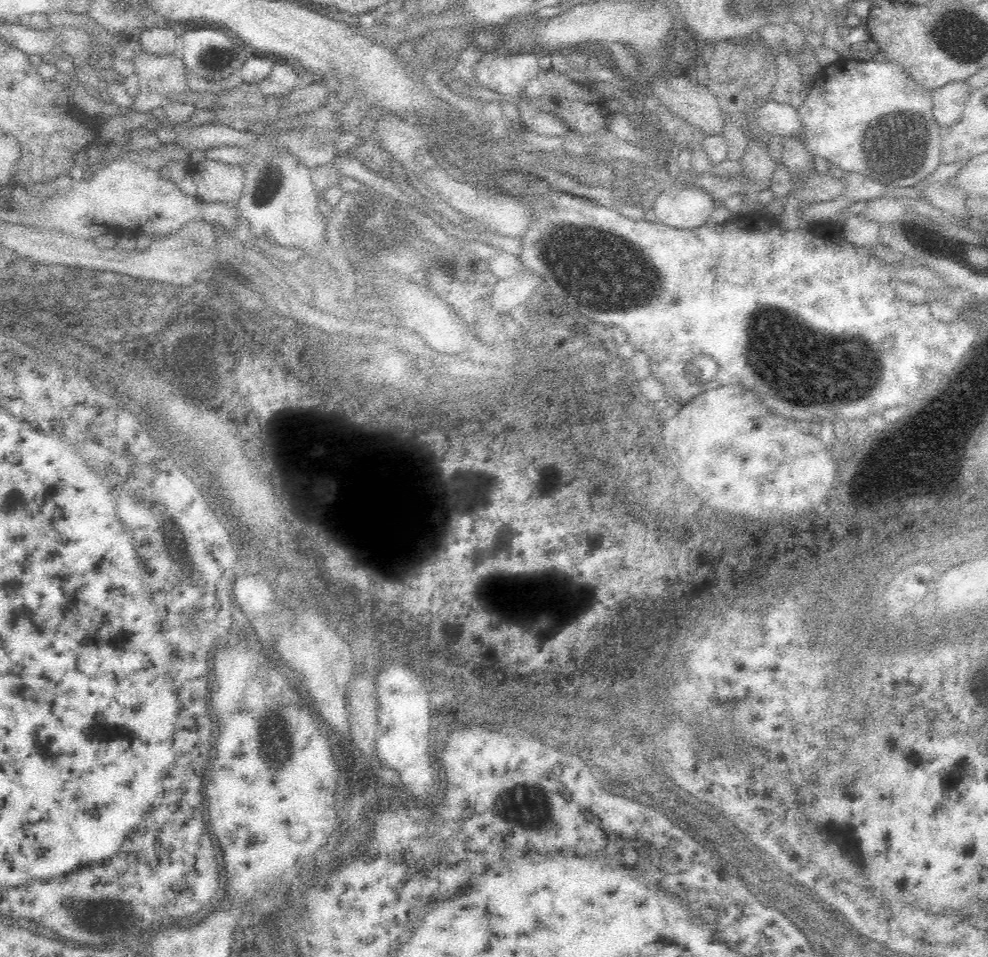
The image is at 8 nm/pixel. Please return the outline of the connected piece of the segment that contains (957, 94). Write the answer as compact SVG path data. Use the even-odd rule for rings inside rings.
M950 82L942 88L932 90L932 100L934 100L934 118L940 124L954 124L960 120L962 110L956 110L956 106L966 104L970 96L970 85L968 82Z

